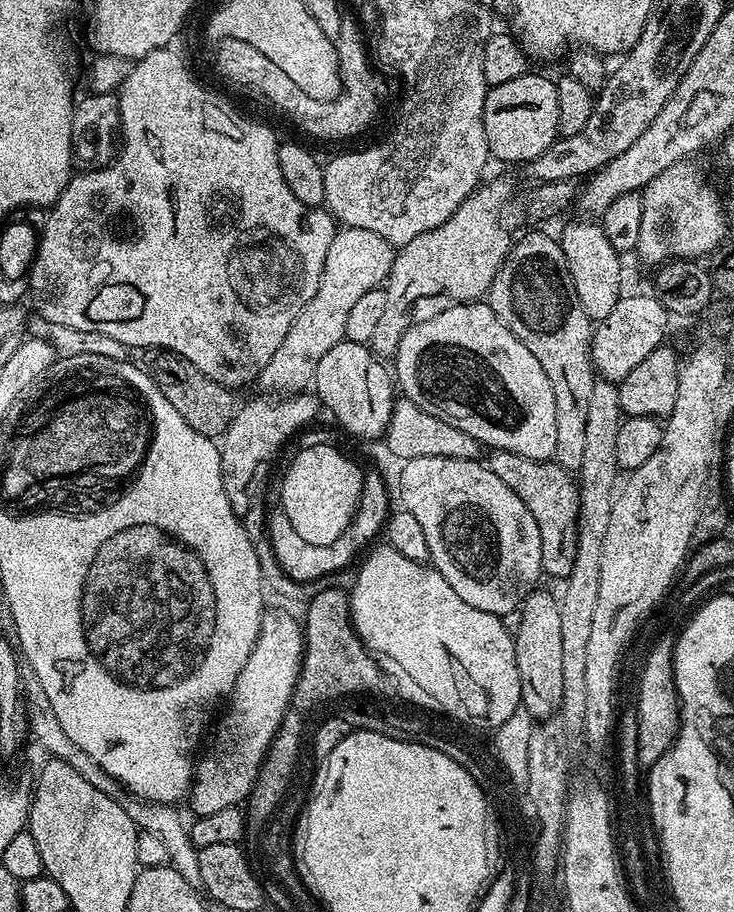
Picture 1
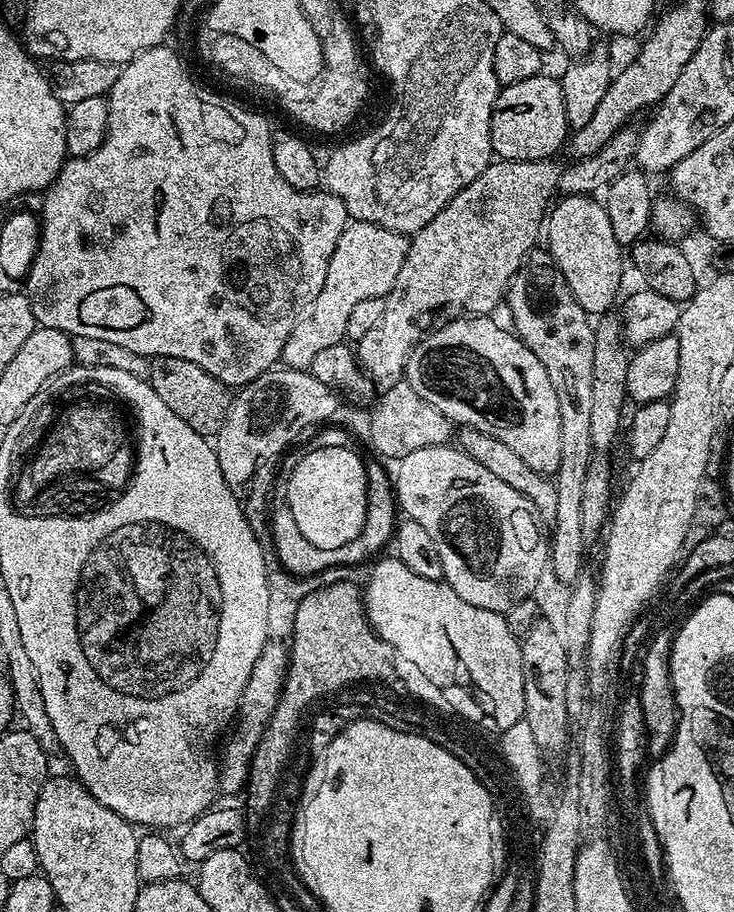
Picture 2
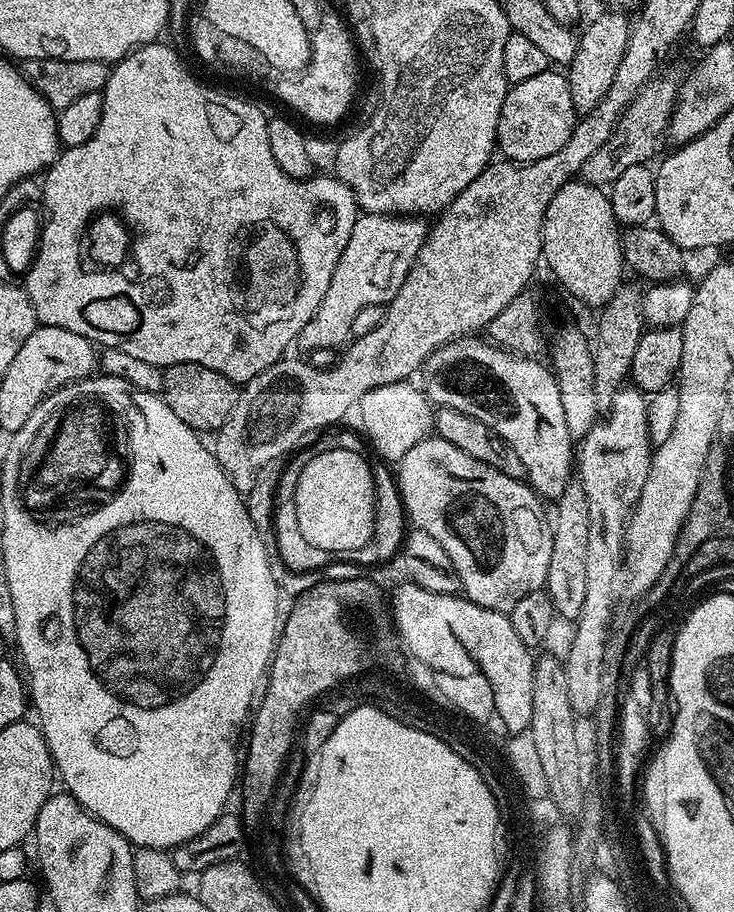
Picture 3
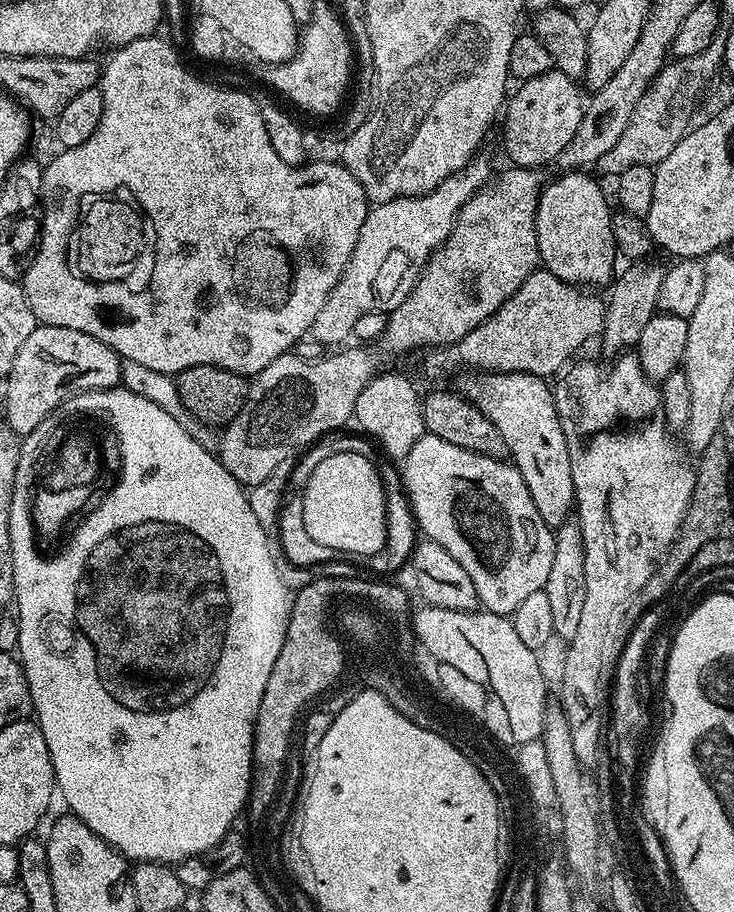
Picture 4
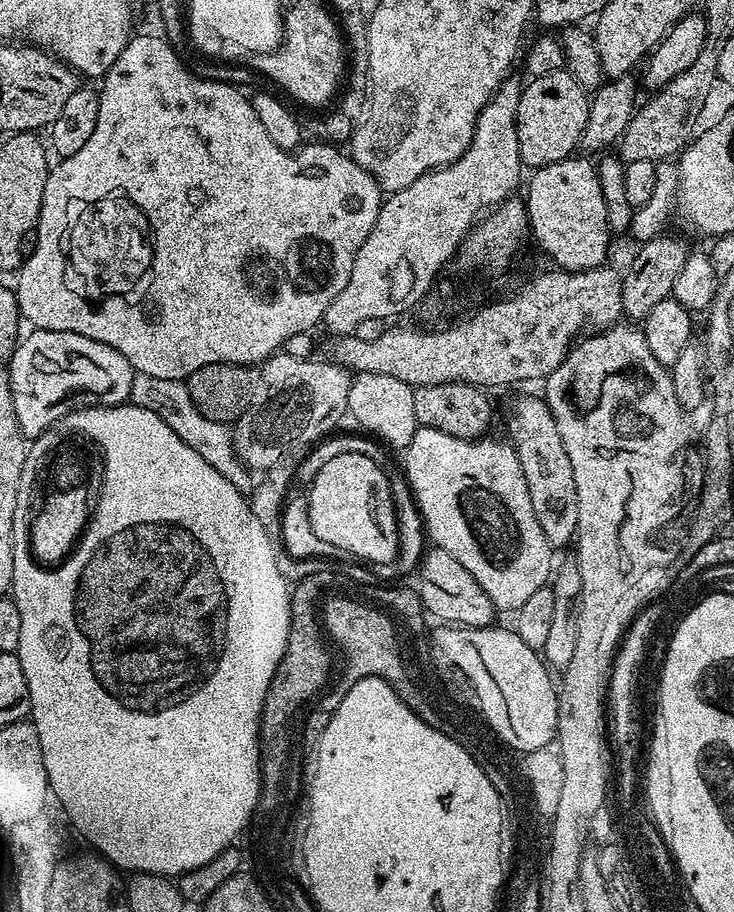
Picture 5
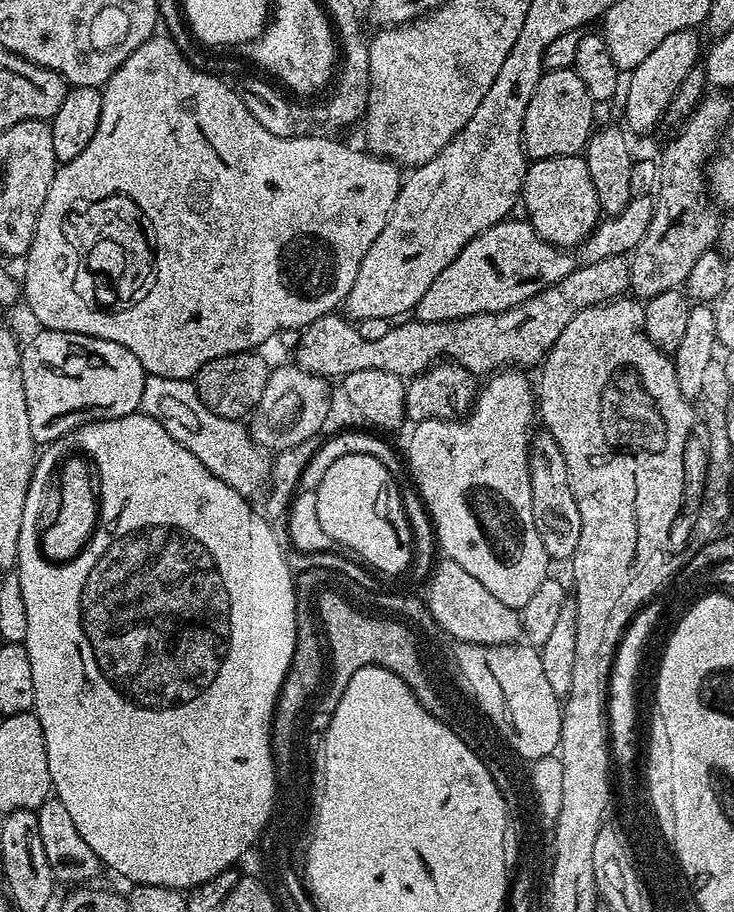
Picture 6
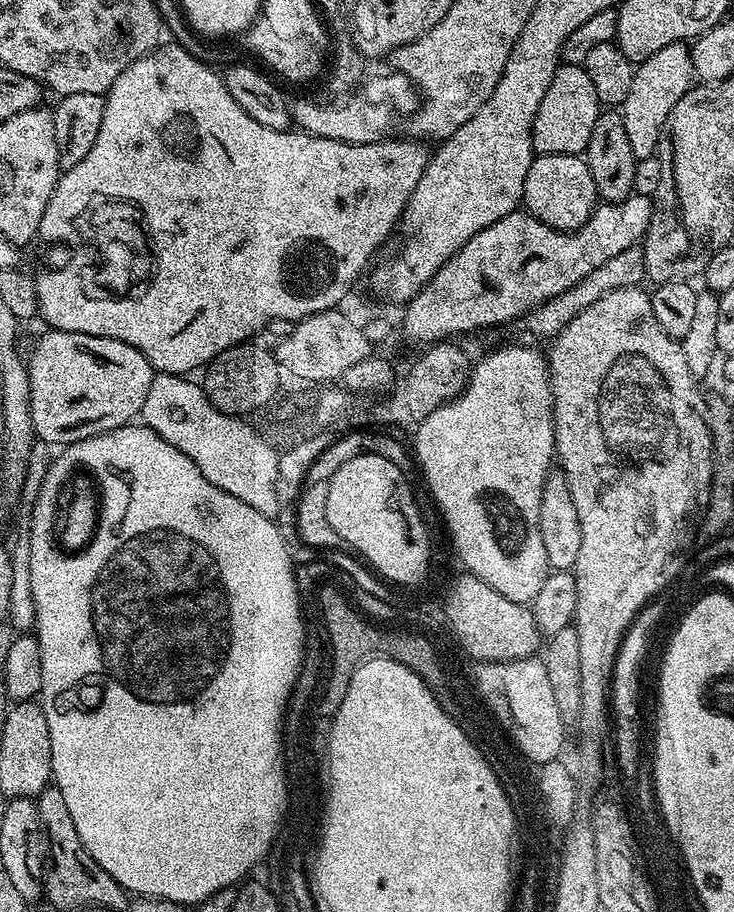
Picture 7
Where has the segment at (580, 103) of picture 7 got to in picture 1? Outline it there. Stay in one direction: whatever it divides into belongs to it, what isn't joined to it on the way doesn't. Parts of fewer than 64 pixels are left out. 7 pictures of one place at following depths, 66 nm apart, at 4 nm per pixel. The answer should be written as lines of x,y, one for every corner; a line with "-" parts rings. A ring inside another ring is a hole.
529,70
522,78
489,88
484,107
484,133
488,151
495,159
497,156
508,164
527,165
558,139
559,130
558,90
553,77
539,76
535,70

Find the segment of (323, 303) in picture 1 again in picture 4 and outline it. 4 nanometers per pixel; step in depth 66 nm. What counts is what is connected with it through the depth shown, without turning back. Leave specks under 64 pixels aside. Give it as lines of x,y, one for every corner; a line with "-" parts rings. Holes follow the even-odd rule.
473,158
465,168
443,180
433,192
424,192
420,196
403,196
385,204
372,204
369,207
366,222
362,222
362,230
358,230
358,242
354,242
354,254
350,254
350,262
346,262
342,278
338,278
334,290
330,290
326,306
322,306
322,310
318,310
318,318
314,318
310,329
311,339
316,339
320,344
343,345
343,340
352,336
354,326
358,323
358,318
362,318
362,314
390,313
398,306
402,306
402,302
414,290
416,280
428,265
430,257
441,248
452,233
460,208
466,206
468,199
479,188
493,179
491,162
480,159

